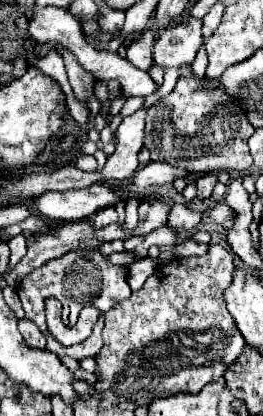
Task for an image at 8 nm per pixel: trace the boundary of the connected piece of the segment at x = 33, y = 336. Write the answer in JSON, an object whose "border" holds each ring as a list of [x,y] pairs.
{"border":[[[22,318],[22,320],[18,320],[18,328],[20,328],[26,344],[30,344],[30,348],[46,348],[46,338],[34,322]]]}

